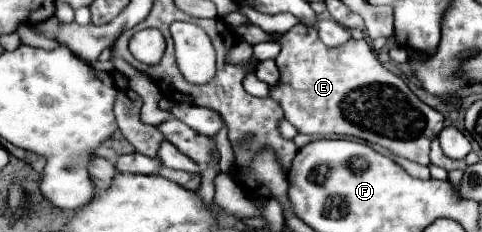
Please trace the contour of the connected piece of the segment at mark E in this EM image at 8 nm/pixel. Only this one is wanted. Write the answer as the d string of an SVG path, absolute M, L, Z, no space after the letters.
M249 23L235 31L239 37L243 35L247 43L251 43L251 37L257 37L255 43L277 41L281 45L281 53L277 55L281 81L271 87L271 97L281 105L285 119L295 125L299 133L353 135L415 163L431 163L429 145L443 129L443 115L425 105L399 75L379 63L365 39L351 39L337 49L329 49L321 43L315 29L301 23L277 39Z

